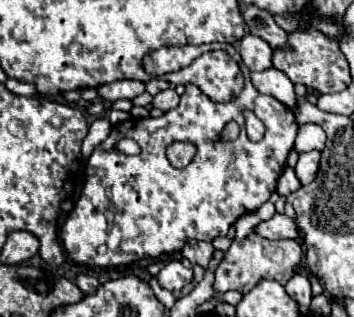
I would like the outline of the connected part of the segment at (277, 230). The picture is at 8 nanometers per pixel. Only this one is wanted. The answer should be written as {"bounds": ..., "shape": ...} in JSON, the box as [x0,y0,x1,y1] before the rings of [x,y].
{"bounds":[253,215,299,239],"shape":[[[273,215],[271,219],[255,225],[253,231],[265,239],[297,239],[299,237],[293,219],[287,215]]]}

